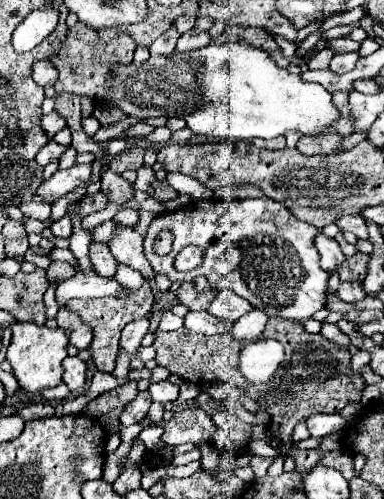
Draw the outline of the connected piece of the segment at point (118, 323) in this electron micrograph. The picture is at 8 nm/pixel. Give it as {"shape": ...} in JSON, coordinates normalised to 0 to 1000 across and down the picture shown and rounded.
{"shape":[[[388,561],[372,565],[372,573],[362,581],[341,581],[341,589],[331,585],[326,593],[279,593],[279,597],[232,597],[232,601],[180,601],[174,617],[201,625],[221,649],[232,649],[242,657],[242,685],[237,685],[237,709],[242,709],[242,725],[253,733],[253,741],[263,745],[294,745],[299,737],[299,721],[310,709],[310,673],[315,661],[346,645],[346,641],[367,641],[383,637],[393,617],[398,617],[398,585],[393,585],[393,569]]]}

